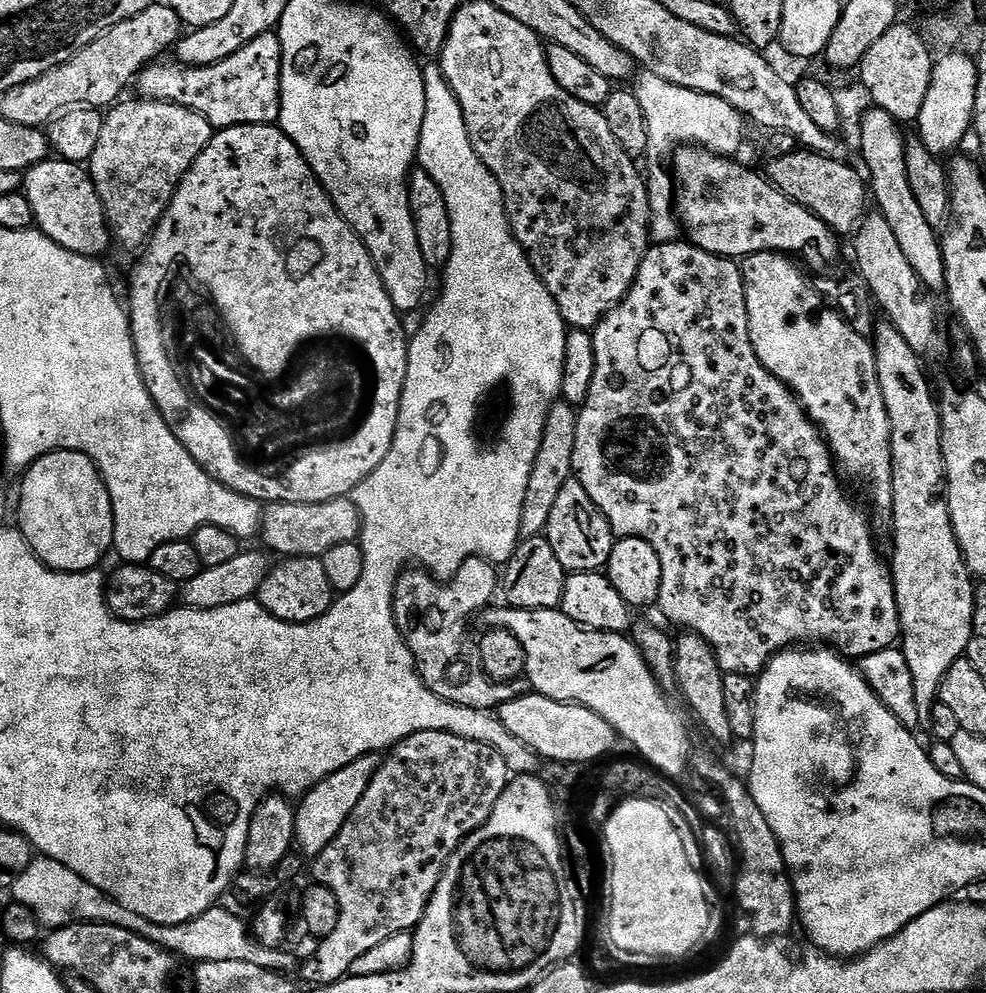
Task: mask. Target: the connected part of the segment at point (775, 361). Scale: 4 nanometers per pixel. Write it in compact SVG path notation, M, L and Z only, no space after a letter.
M759 252L753 256L745 256L742 260L742 271L744 273L744 293L746 294L746 310L748 311L748 333L754 354L758 354L758 362L774 378L778 378L792 391L797 400L804 407L804 413L811 418L813 424L820 429L820 435L824 437L824 442L828 446L832 459L839 471L845 477L850 478L850 470L854 474L854 468L868 468L870 470L870 486L866 489L867 495L872 495L872 504L878 511L884 514L891 513L892 510L892 455L890 454L890 418L886 414L886 402L882 402L882 386L878 386L878 366L876 365L876 355L872 349L872 340L867 336L854 334L854 330L844 321L843 315L837 309L829 308L824 303L824 297L816 291L813 281L807 280L794 265L791 264L787 255L778 252Z

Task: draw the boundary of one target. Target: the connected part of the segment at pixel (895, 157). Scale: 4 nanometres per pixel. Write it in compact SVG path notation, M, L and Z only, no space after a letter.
M875 106L869 109L860 120L860 152L864 155L865 166L868 167L866 176L870 181L871 199L886 218L886 222L890 222L890 231L896 235L910 266L914 266L914 274L918 274L925 289L933 293L943 293L946 270L944 255L940 249L941 237L937 229L932 228L930 222L926 222L922 209L918 207L918 198L914 198L914 190L910 190L910 182L906 178L906 136L900 133L901 125L890 114L886 114L886 110Z

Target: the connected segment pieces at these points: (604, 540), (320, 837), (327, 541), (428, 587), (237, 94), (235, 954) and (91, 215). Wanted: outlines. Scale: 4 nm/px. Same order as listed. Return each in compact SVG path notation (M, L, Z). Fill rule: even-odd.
M573 478L566 482L566 486L562 486L557 500L554 501L554 511L550 513L546 535L550 546L554 546L554 555L558 562L562 562L565 573L598 572L607 569L614 533L602 510L594 506L594 498L586 494L582 482Z
M376 754L358 758L354 762L350 762L350 766L342 766L342 770L330 774L330 778L318 782L318 786L314 786L304 793L302 799L295 805L295 847L305 857L320 856L322 850L326 850L326 846L330 846L330 842L334 842L334 838L338 838L338 830L342 830L342 826L346 826L350 814L354 814L354 806L358 806L362 794L366 794L374 774L380 769L380 761L381 757Z
M341 498L330 502L282 502L281 504L269 504L264 509L264 522L260 525L258 532L259 535L264 535L265 546L263 545L263 547L269 553L277 552L277 557L315 556L322 558L326 554L326 550L332 549L333 546L342 546L342 542L355 544L359 541L360 512L356 508L355 499L352 498Z
M475 556L466 561L458 570L458 574L447 582L441 582L430 572L405 570L400 573L394 590L396 625L404 634L404 641L408 644L410 654L416 663L416 672L422 678L422 682L438 698L458 706L466 706L470 710L490 712L499 709L500 705L510 702L518 695L516 684L499 684L488 677L482 666L477 637L475 635L472 637L472 628L468 625L475 612L477 614L483 613L493 603L492 595L495 592L497 595L497 565L490 560L484 560L481 556Z
M276 32L254 38L250 46L242 46L238 54L230 54L230 58L214 66L185 68L175 59L168 59L153 62L140 73L139 95L143 99L186 106L200 112L216 130L232 128L235 124L276 124L279 121L282 46Z
M37 855L26 866L26 874L22 874L10 889L10 896L15 903L26 906L38 918L41 929L55 930L77 921L86 924L109 924L130 930L160 948L179 958L181 961L192 960L193 965L202 962L251 962L254 966L262 966L266 970L274 970L281 974L299 973L301 957L292 952L284 952L283 947L268 948L261 944L255 935L228 908L213 906L198 918L181 924L154 924L114 902L104 892L99 892L90 882L86 882L74 870L62 866L62 862L54 862L54 858Z
M59 158L43 160L23 173L22 191L30 206L34 206L35 227L58 242L58 246L93 258L103 257L103 252L113 247L114 237L104 213L104 203L87 167Z

